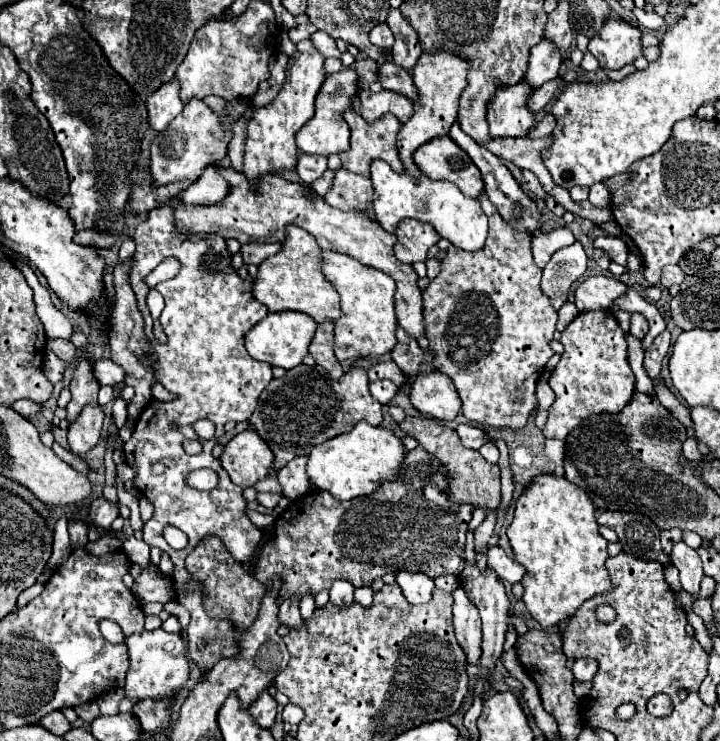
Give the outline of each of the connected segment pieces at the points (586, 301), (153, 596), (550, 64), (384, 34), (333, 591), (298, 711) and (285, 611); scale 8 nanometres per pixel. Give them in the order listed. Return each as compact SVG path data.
M602 274L586 278L574 292L578 312L610 310L610 304L626 292L626 284Z
M150 564L150 568L142 570L142 574L134 580L132 592L134 596L142 602L168 602L168 584L172 584L172 580L168 576L164 576L154 564Z
M544 38L530 50L530 62L524 80L532 88L540 88L544 82L558 76L560 64L562 64L562 54L558 54L558 46L554 46L554 42L546 42Z
M378 24L372 28L370 32L370 42L374 46L378 46L380 50L390 50L392 44L394 44L394 38L392 38L392 30L386 26L386 24Z
M336 580L330 588L330 602L334 606L350 606L354 602L354 586L346 580Z
M286 704L284 710L282 710L282 718L288 724L300 724L302 718L304 718L304 710L300 706L296 706L296 704Z
M292 598L292 602L284 600L280 604L280 612L278 612L278 620L280 624L288 626L290 630L296 630L300 626L304 626L304 618L300 616L300 610L298 610L298 600Z

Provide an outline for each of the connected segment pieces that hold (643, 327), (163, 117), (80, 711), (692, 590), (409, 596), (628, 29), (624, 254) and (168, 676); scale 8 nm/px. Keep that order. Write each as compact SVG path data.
M634 312L632 314L632 320L630 320L630 334L634 338L640 338L642 340L646 336L646 332L648 332L648 320L642 314Z
M178 78L164 82L154 94L148 96L148 120L156 132L162 132L180 112L184 102L180 100Z
M96 702L80 704L80 706L76 706L74 710L76 710L76 714L78 714L82 720L86 720L86 722L92 722L94 718L100 716L100 712L98 712L98 704L96 704Z
M678 542L672 548L670 556L672 556L672 564L680 570L682 590L686 590L690 596L696 596L700 592L700 580L704 578L702 562L700 562L696 550L686 546L684 542Z
M398 572L396 582L402 586L402 592L410 604L430 602L434 592L434 580L424 572Z
M616 16L608 18L602 32L590 40L588 50L598 58L600 66L608 70L620 70L642 56L642 44L636 38L636 28Z
M598 236L594 240L594 248L600 248L604 250L612 262L620 264L620 266L626 266L626 260L628 260L628 248L624 244L624 240L620 238L614 238L614 236Z
M162 628L152 630L152 632L142 632L142 634L134 634L130 638L126 638L128 644L128 652L130 652L130 670L126 674L126 684L124 684L124 692L126 698L140 702L140 700L170 700L172 696L176 696L184 684L190 678L190 670L188 670L188 658L186 654L186 646L180 634L168 634Z

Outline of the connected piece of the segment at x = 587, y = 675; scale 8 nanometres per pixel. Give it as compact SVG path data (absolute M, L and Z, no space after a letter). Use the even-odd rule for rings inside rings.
M578 658L572 666L572 672L578 682L590 682L594 678L594 674L598 672L598 662L590 660L590 658Z

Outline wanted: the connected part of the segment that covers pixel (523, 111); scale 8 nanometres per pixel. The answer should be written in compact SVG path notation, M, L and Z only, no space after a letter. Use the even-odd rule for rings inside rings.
M526 82L518 86L502 86L496 94L496 110L488 106L490 136L526 136L534 126L534 112L528 110L528 98L532 90Z

